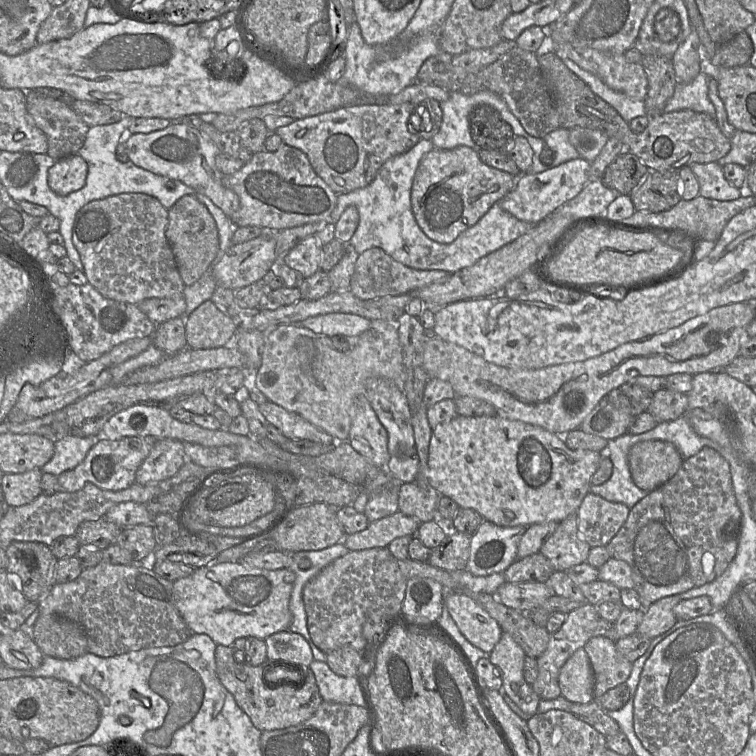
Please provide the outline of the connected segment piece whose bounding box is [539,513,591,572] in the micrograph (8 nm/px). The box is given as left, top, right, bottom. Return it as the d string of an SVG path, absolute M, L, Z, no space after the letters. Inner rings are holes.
M577 513L558 523L554 533L540 548L555 571L567 571L587 561L591 547L581 537L577 528Z

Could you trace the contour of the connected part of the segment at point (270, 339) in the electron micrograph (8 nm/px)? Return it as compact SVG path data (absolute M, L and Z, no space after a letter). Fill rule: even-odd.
M371 320L369 328L359 336L354 350L349 353L334 349L330 337L300 325L278 325L266 333L256 385L269 402L301 416L336 441L347 441L351 408L359 394L366 395L366 381L370 377L392 380L404 394L402 346L393 322Z

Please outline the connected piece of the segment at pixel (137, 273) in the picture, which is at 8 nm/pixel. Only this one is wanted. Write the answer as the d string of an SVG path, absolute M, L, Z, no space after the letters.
M123 193L84 205L76 214L72 239L84 274L102 296L137 305L149 298L183 296L183 283L166 238L168 210L155 197Z

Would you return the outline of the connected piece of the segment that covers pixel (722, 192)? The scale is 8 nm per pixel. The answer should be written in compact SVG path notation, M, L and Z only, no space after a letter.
M718 162L692 163L689 165L699 183L699 195L705 198L730 201L743 195L745 189L738 189L724 177Z

